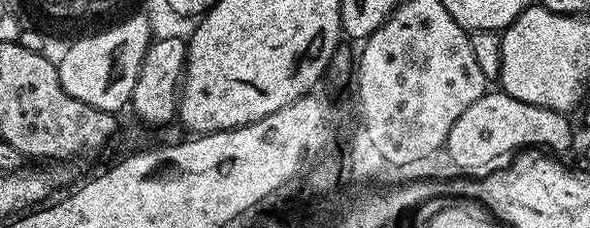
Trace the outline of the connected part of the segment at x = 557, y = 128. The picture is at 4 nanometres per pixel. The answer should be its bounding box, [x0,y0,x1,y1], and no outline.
[445,92,571,176]

